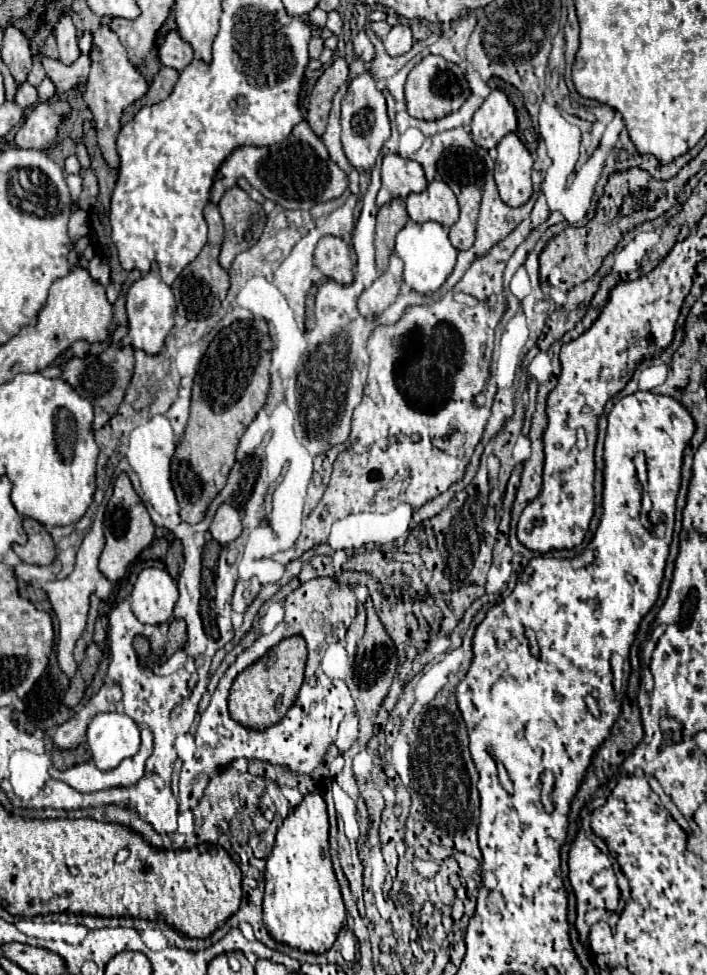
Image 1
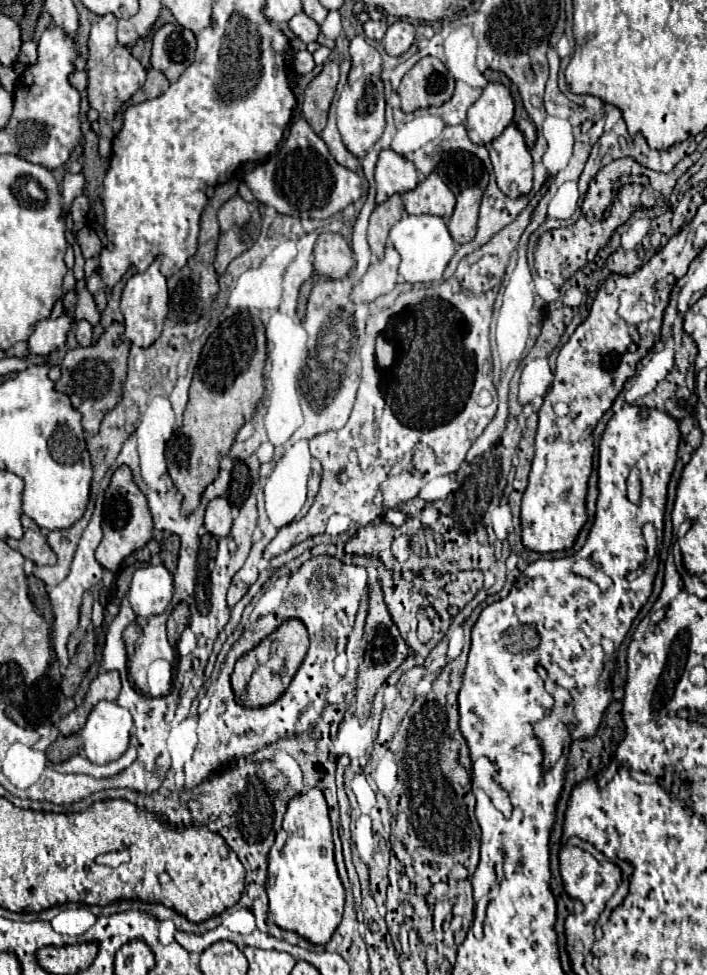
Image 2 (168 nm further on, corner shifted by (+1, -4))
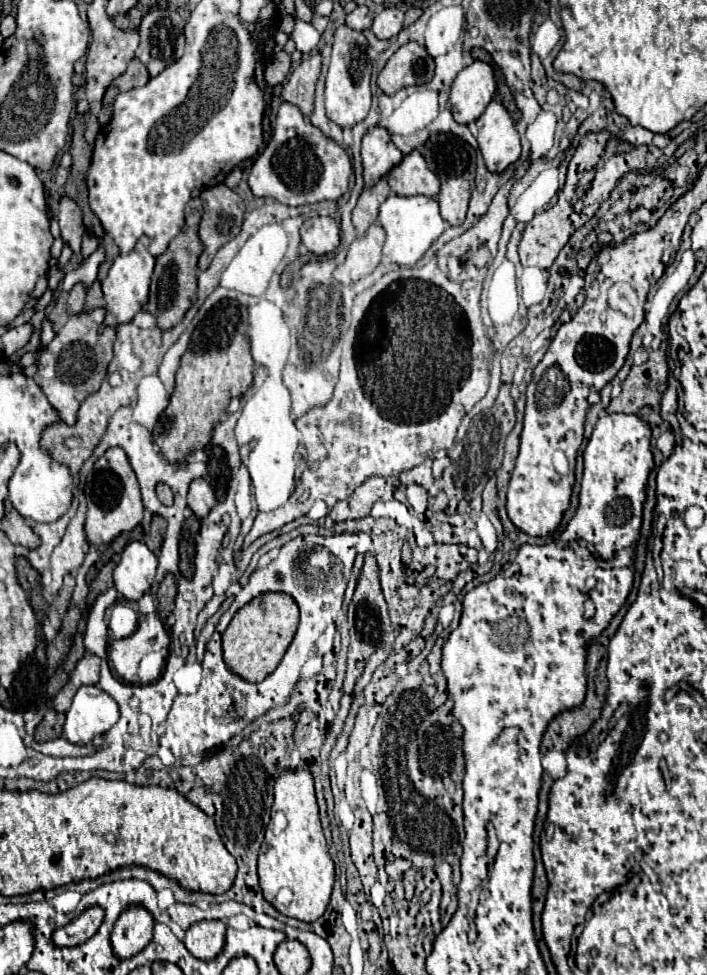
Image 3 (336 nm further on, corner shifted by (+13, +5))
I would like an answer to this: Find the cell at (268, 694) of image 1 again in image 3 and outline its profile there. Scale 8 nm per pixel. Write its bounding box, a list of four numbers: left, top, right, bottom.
[223,595,299,683]

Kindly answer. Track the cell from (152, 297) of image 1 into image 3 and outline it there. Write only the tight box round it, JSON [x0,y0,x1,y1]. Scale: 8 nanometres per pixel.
[103,237,155,327]

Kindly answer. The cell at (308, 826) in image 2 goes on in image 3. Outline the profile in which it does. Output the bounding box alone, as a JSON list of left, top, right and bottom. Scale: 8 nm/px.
[257,769,335,923]

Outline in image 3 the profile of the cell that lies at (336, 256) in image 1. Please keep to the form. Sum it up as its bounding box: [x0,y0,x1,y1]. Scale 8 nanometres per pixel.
[301,217,340,255]

